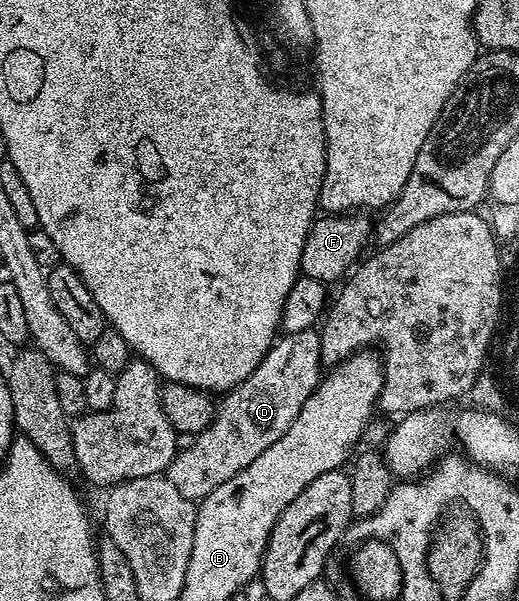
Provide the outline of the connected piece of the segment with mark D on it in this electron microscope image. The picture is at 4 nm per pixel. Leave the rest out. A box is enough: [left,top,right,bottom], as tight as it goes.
[165,328,322,503]

